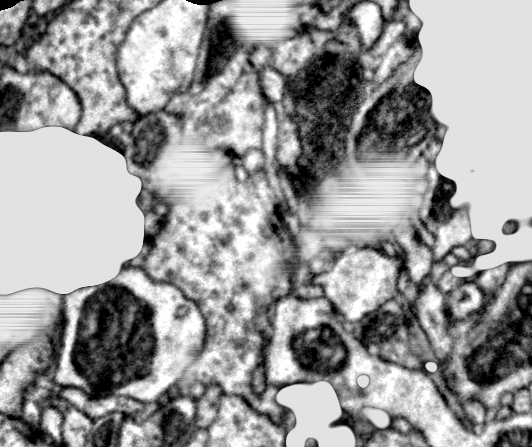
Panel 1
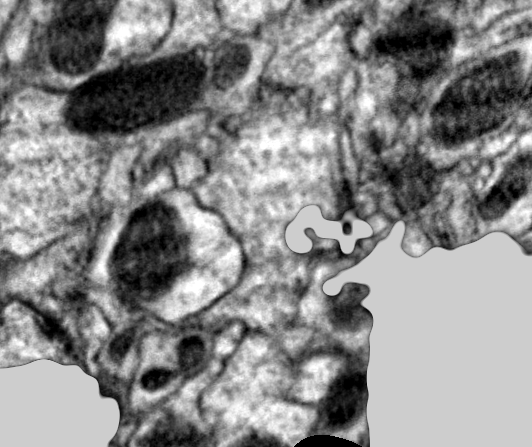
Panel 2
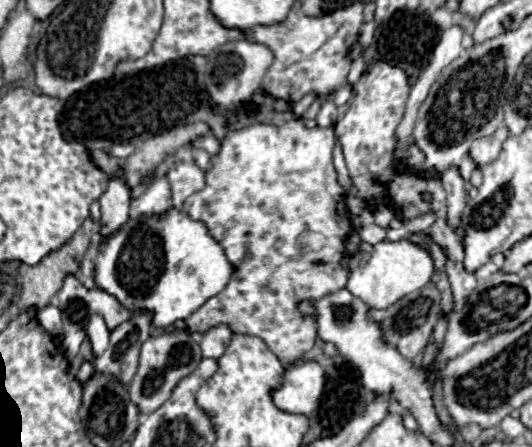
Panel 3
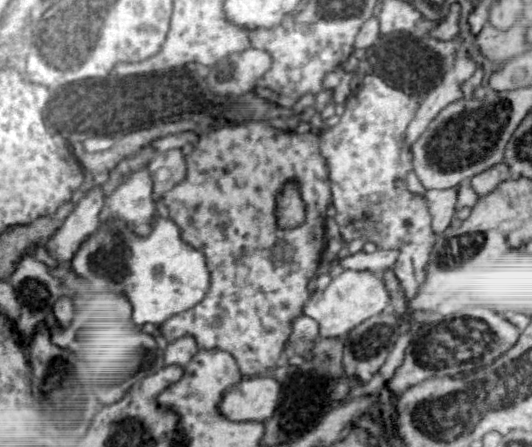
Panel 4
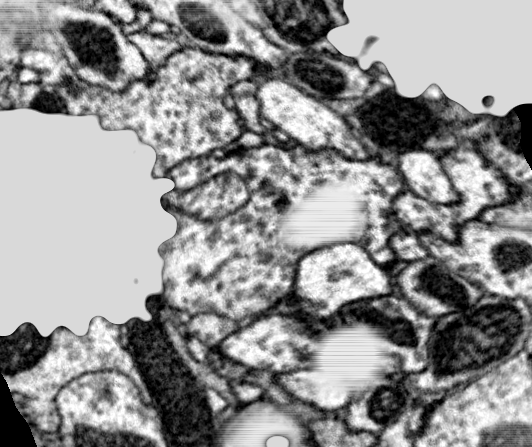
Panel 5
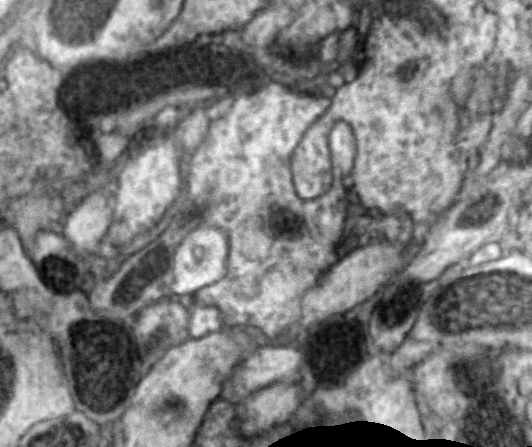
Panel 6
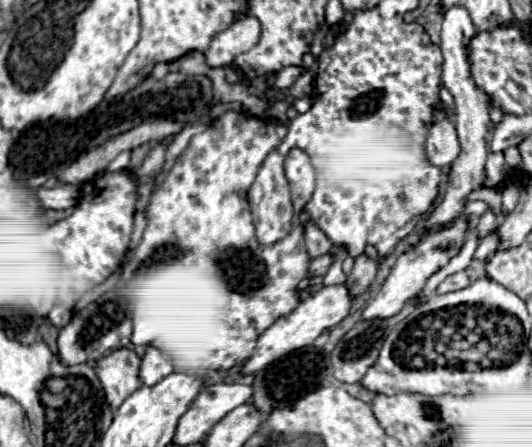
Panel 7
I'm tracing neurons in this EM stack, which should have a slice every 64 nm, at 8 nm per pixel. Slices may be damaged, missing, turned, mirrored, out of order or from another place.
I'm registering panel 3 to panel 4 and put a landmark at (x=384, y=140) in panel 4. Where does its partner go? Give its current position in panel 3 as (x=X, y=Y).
(x=392, y=116)

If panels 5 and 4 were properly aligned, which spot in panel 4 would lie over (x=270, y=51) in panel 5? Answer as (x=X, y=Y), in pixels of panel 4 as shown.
(x=409, y=308)

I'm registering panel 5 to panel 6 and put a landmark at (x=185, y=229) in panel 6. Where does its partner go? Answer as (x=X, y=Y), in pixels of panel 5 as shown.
(x=311, y=298)

